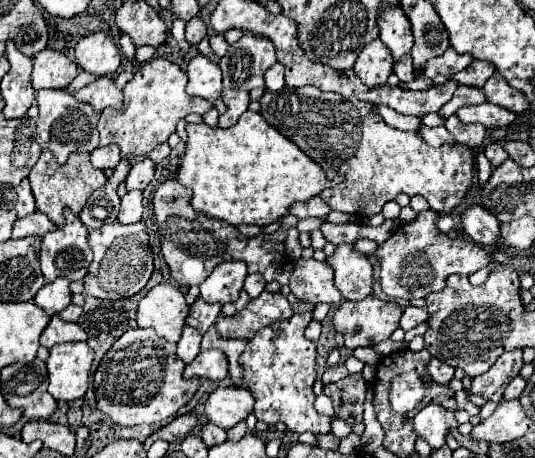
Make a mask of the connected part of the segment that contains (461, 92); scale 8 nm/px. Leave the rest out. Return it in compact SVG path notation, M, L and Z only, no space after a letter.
M459 85L459 87L455 89L453 97L439 109L439 115L441 115L443 119L447 119L447 117L455 115L455 111L457 111L459 107L479 105L479 103L483 103L483 101L485 101L485 95L483 95L481 89L477 89L477 87L467 87L467 85Z

